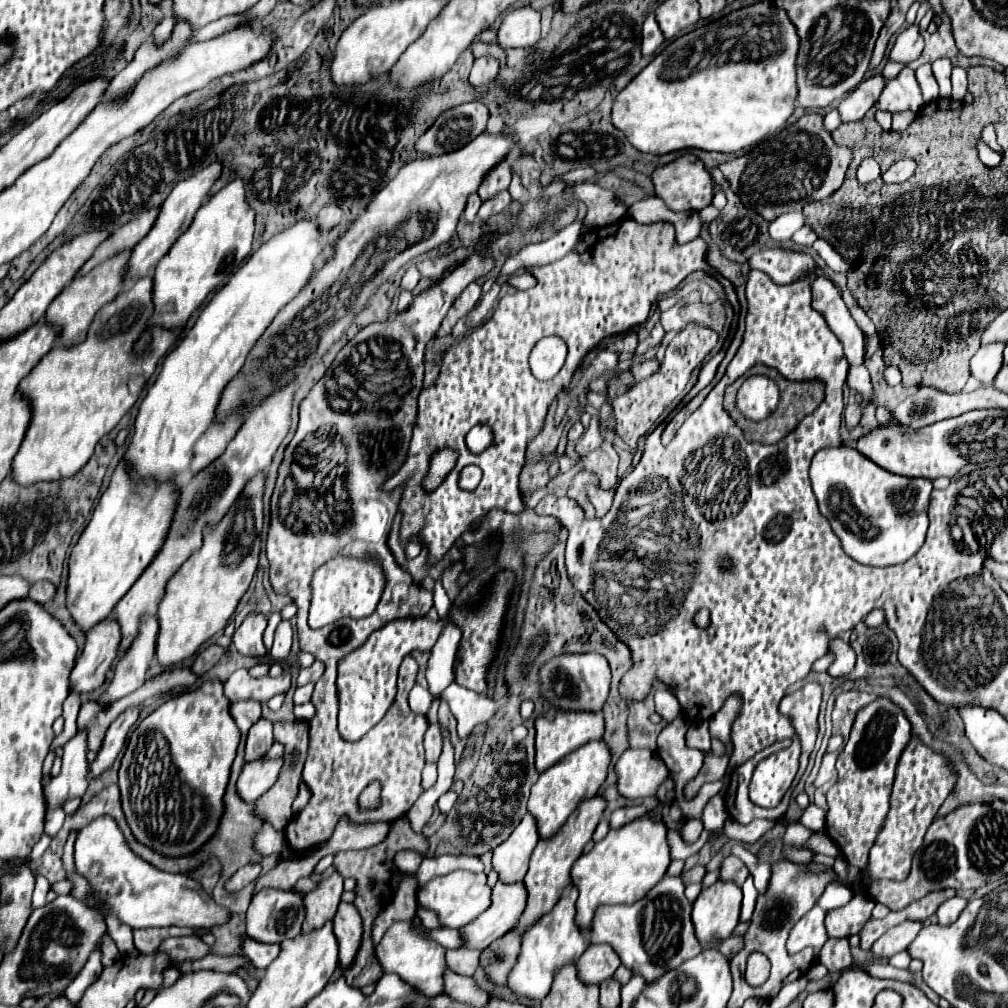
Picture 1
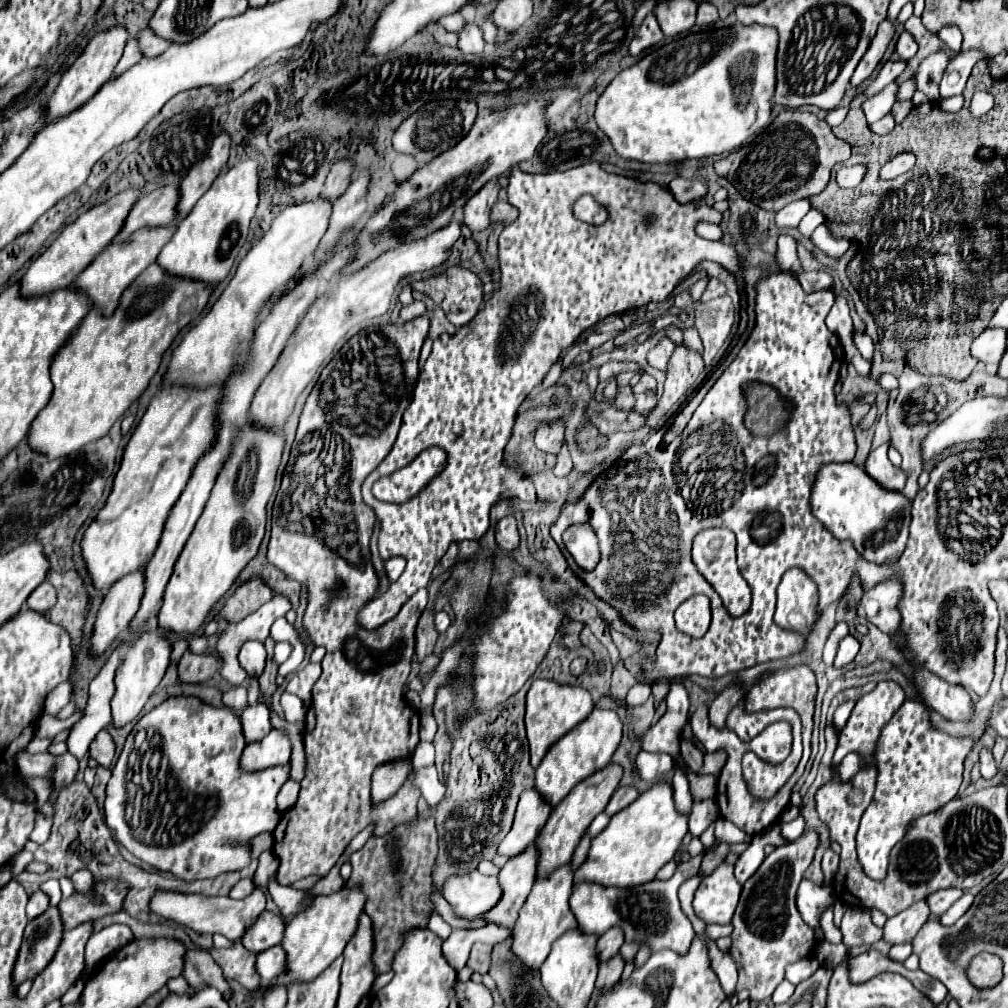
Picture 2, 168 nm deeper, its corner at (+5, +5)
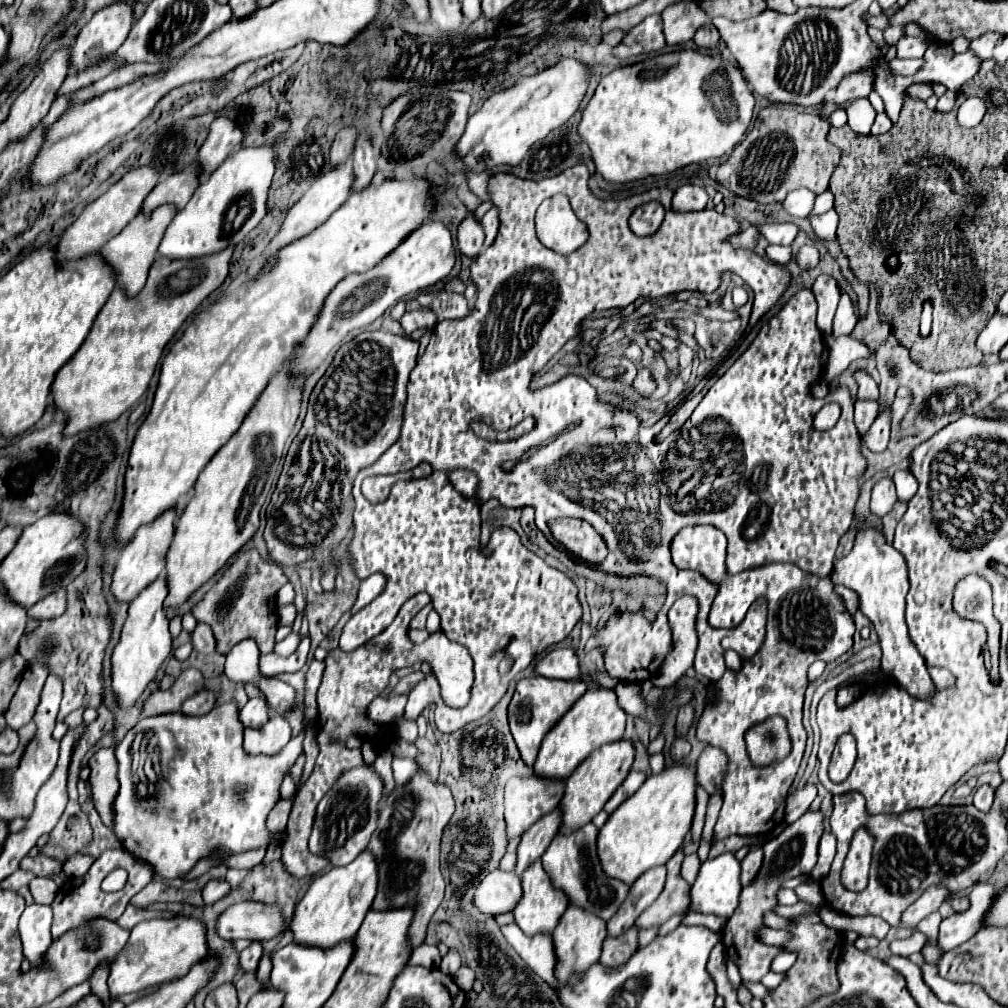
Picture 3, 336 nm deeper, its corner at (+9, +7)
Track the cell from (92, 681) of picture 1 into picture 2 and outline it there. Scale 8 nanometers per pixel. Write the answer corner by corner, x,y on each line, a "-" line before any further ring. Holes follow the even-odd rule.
141,565
135,573
121,577
111,585
109,593
105,595
101,609
97,613
95,631
91,639
91,647
95,655
103,653
113,643
113,639
129,627
145,593
143,571
145,565

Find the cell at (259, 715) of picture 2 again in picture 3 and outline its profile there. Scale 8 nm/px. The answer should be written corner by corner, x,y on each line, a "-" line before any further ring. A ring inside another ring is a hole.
263,697
249,699
249,703
239,711
239,719
245,727
261,727
269,719
269,705

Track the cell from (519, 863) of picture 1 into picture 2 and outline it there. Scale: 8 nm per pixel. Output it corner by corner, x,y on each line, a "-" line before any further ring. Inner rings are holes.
525,789
519,795
513,829
503,839
503,845
499,845
499,855
515,857
521,849
527,849
547,823
551,811
553,807
537,793
537,789

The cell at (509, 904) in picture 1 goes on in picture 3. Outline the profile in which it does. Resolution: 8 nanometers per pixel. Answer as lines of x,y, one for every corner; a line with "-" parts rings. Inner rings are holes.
559,807
547,815
543,815
527,833
523,833
519,847
517,847
517,863
513,873
523,875
523,871
535,861
541,859
545,849
549,847
551,839
557,835
559,829

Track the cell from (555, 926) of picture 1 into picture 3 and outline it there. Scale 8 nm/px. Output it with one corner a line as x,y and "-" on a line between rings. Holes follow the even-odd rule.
537,859
521,877
523,895
517,901
513,915
525,935
549,935
559,923
569,899
563,891
553,889
549,875

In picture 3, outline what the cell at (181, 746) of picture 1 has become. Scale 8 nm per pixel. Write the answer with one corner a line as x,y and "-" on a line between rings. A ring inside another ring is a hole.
225,703
225,705
215,707
213,711
209,711
207,715
201,715
201,717
183,715
181,711
145,717
131,731
127,731
123,741
115,747
115,755
117,755
117,761
119,761
119,775
117,775
119,777
119,791
117,791
115,801
113,801
113,833
115,833
117,841
123,845
125,851
129,851
137,859
149,863
153,867
155,875
161,877
161,879
175,879
175,877
187,875
201,857
207,857
215,849
221,849
225,853
239,853
239,851
259,849
259,847
269,847
271,845
271,831
267,829
267,815
277,805
277,801
281,799
279,797
279,787
283,783
283,777
293,767
295,757
299,757
303,753
305,731
301,731
297,737
293,737
287,743
287,747
283,747
283,751
277,753
277,755
271,755
271,757
251,757
251,755
247,755
243,751
243,725
241,725
237,715
239,715
237,705
235,703

